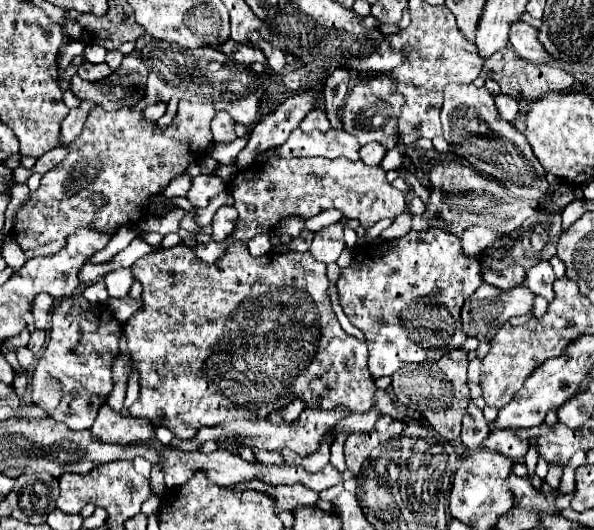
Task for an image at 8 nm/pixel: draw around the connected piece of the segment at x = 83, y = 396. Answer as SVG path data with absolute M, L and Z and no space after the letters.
M81 294L65 298L51 316L51 338L31 376L31 400L35 406L43 408L49 418L63 422L73 430L87 430L93 426L97 410L111 394L111 362L119 352L119 320L105 304L89 304Z

